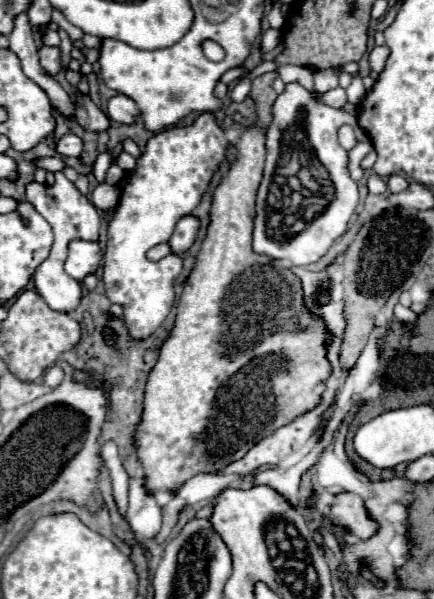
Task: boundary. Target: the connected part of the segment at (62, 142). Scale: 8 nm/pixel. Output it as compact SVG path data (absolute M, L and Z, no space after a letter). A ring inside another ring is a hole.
M66 134L58 140L56 144L56 152L62 156L80 156L82 152L82 140L74 134Z

